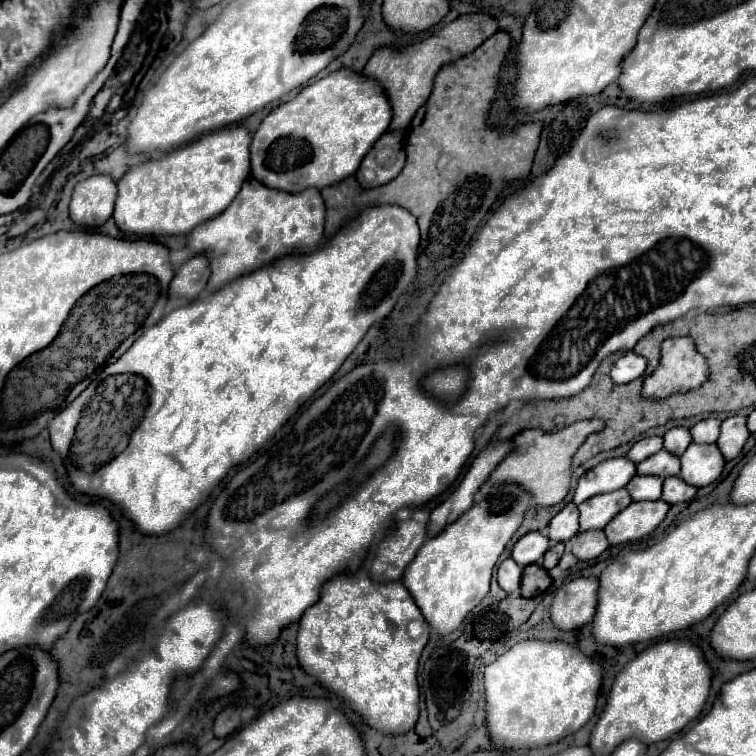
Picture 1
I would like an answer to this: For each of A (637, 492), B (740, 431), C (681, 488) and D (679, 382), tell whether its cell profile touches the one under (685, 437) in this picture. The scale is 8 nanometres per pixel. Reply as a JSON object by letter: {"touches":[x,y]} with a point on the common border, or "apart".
{"A":"apart","B":"apart","C":"apart","D":"apart"}

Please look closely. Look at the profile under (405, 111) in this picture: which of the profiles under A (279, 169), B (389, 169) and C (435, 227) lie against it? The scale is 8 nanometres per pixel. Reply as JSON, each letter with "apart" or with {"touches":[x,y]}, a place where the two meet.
{"A":{"touches":[384,92]},"B":{"touches":[397,128]},"C":{"touches":[439,70]}}

